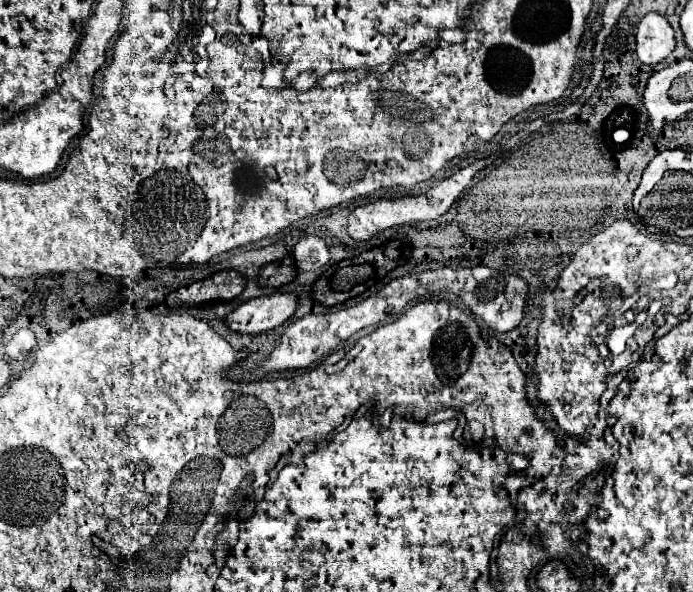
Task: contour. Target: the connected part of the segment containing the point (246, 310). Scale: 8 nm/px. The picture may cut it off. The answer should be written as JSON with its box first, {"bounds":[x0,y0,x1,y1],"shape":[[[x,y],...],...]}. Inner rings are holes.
{"bounds":[225,294,297,334],"shape":[[[269,294],[269,296],[259,296],[251,298],[245,304],[237,306],[231,314],[225,316],[225,326],[233,332],[241,334],[259,334],[277,328],[283,324],[297,306],[297,296],[295,294]]]}

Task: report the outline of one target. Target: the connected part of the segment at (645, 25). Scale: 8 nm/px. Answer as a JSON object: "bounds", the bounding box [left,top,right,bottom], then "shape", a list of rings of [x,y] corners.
{"bounds":[637,12,675,64],"shape":[[[651,12],[645,14],[637,26],[637,56],[643,64],[659,64],[675,48],[675,36],[669,22]]]}

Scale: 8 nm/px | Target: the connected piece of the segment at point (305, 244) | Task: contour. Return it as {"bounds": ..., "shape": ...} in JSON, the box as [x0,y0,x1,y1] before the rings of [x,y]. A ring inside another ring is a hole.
{"bounds":[297,234,329,270],"shape":[[[311,234],[305,236],[297,244],[297,262],[301,264],[301,270],[319,270],[329,262],[329,250],[325,248],[325,240]]]}

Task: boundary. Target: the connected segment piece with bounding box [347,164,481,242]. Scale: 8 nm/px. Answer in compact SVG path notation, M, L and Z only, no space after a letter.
M467 166L467 168L461 168L457 174L445 178L441 184L433 186L429 192L425 194L419 194L419 196L403 196L403 198L393 198L393 200L375 200L371 204L365 204L365 206L359 206L355 208L351 214L349 214L349 236L353 240L359 240L359 242L365 242L369 238L373 238L377 232L385 230L385 228L391 228L391 226L401 226L401 224L407 224L407 222L413 222L413 220L431 220L431 218L439 218L441 214L445 214L449 210L449 206L453 204L453 200L465 190L465 186L469 184L471 176L475 176L475 172L481 170L481 166Z

